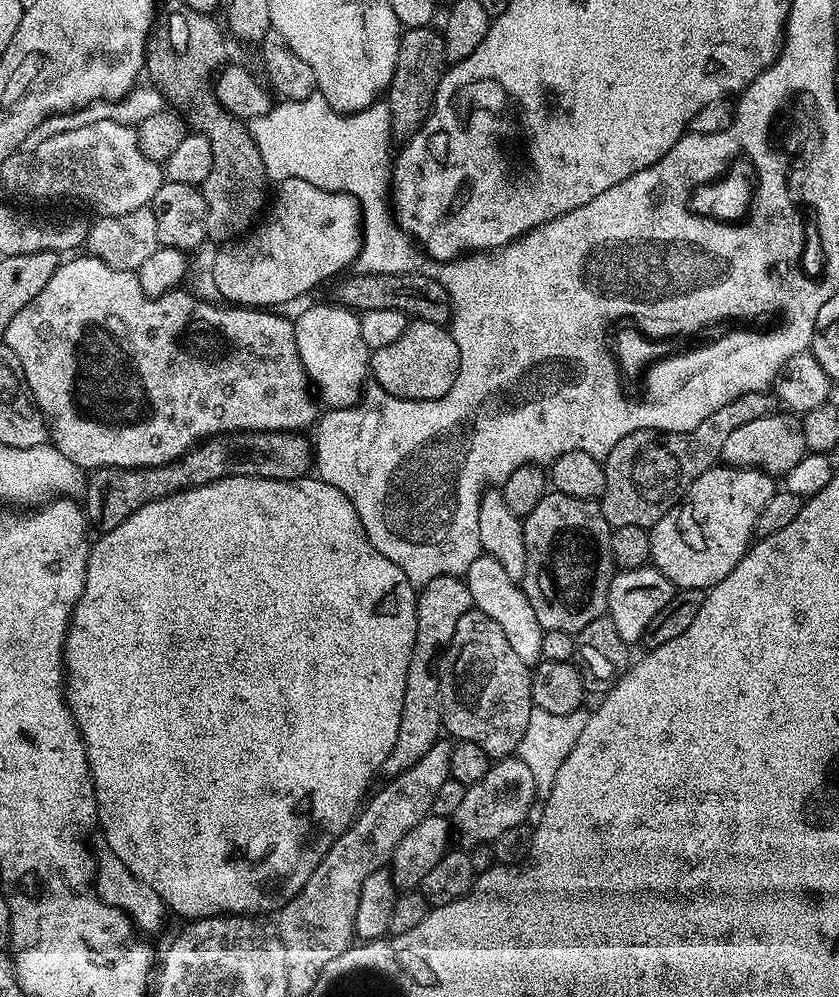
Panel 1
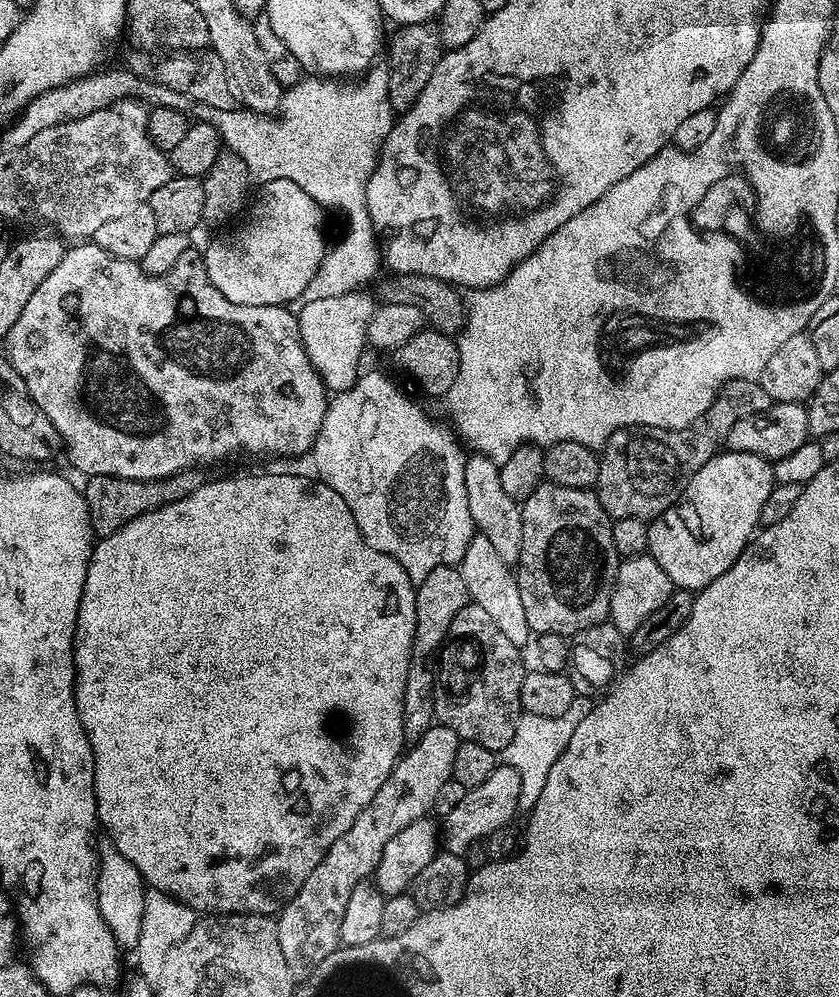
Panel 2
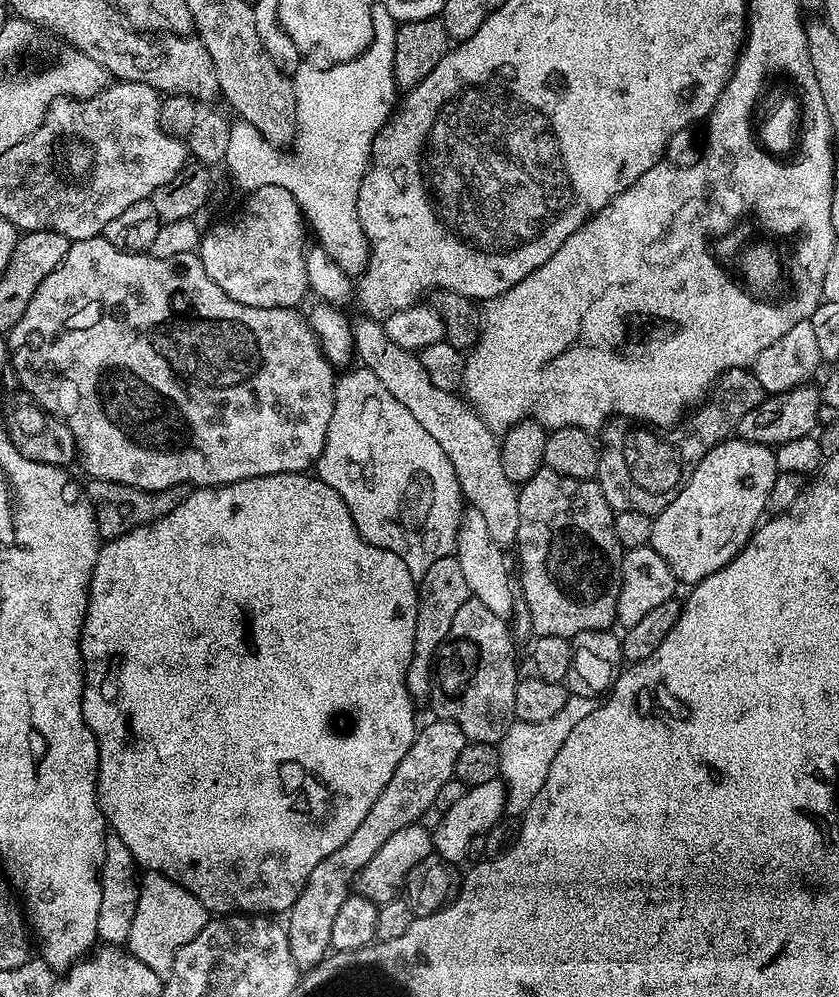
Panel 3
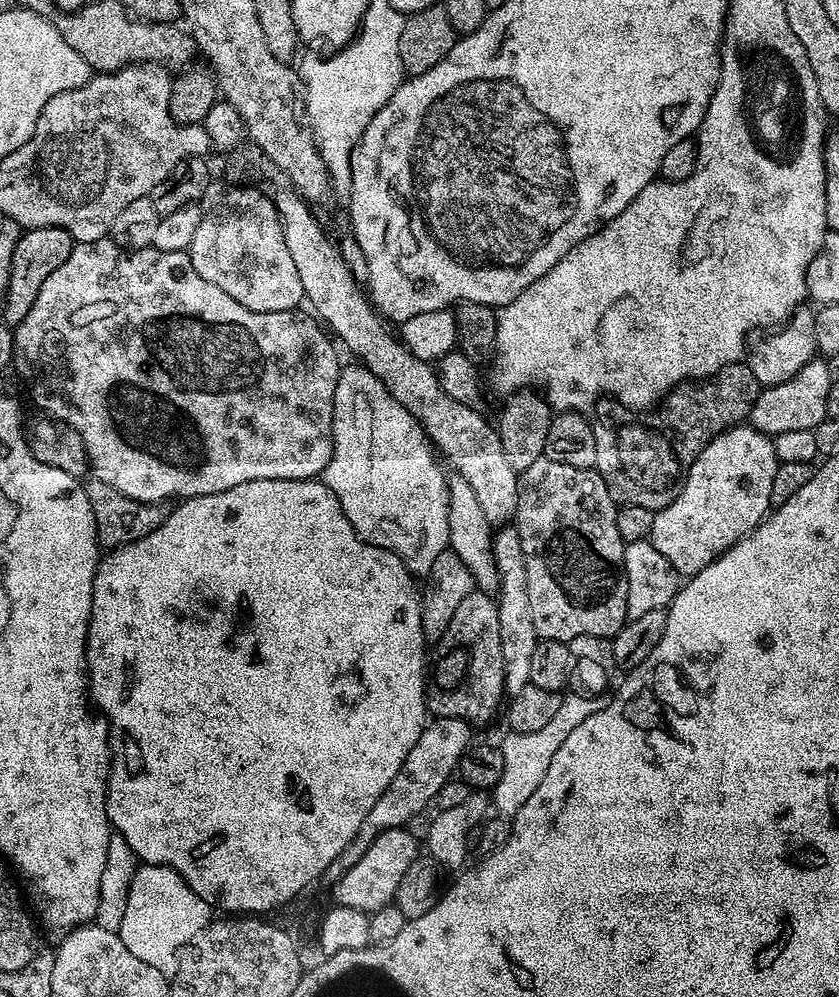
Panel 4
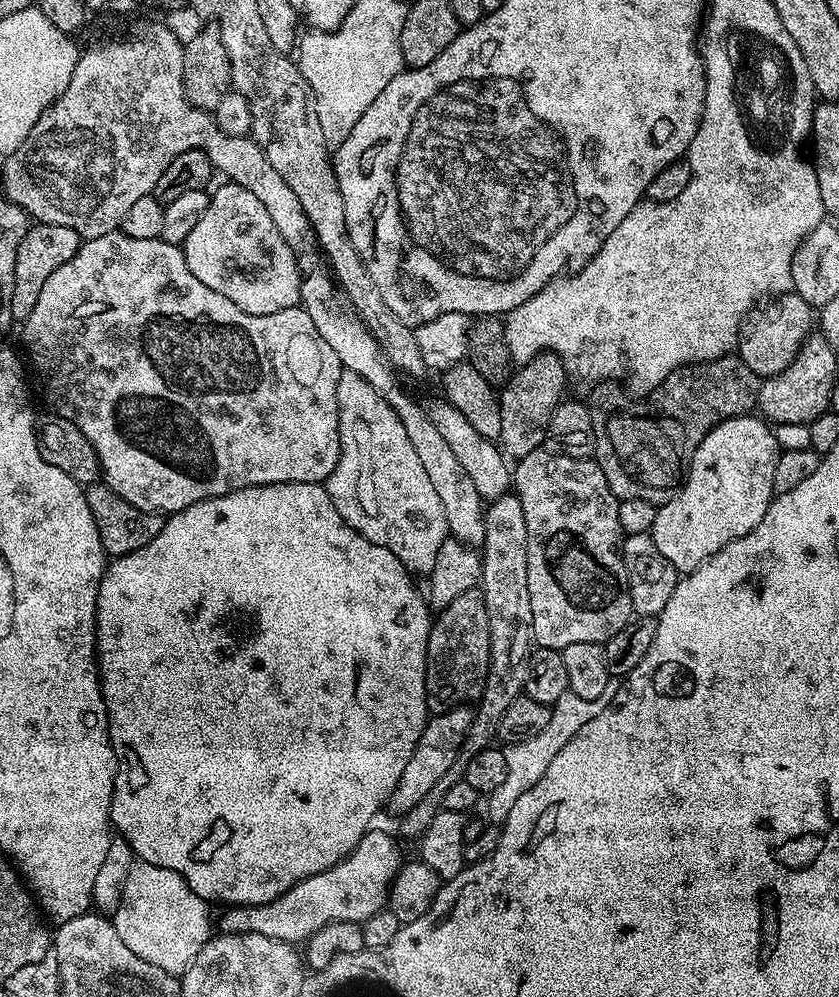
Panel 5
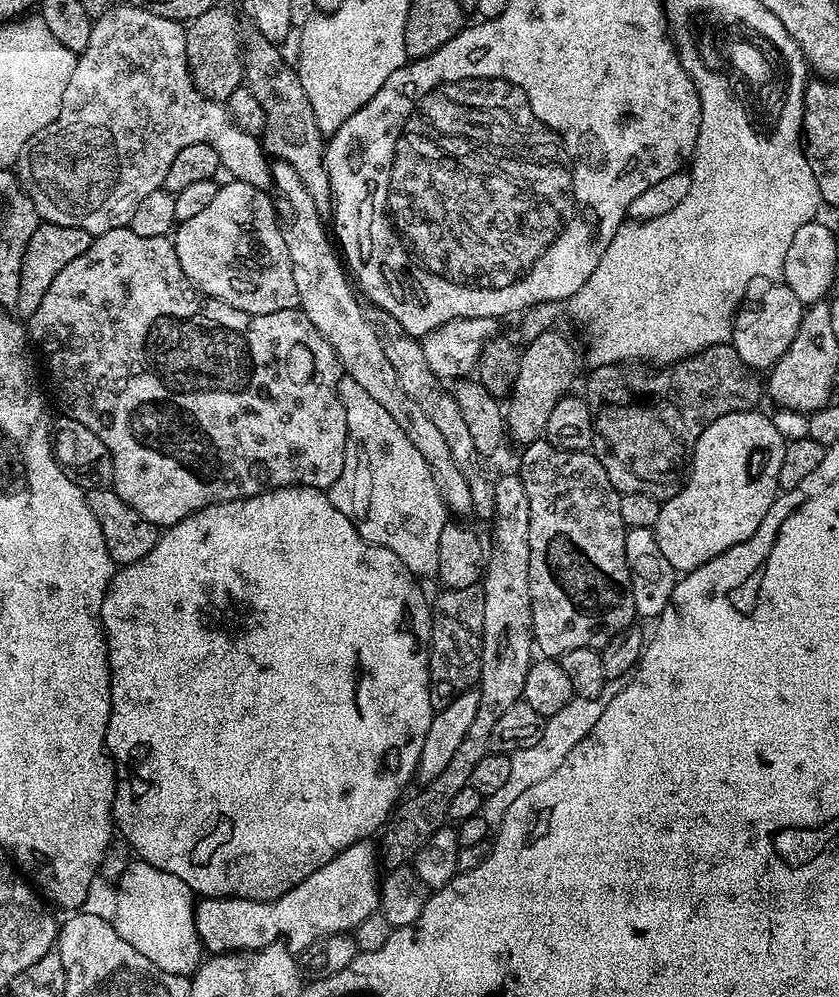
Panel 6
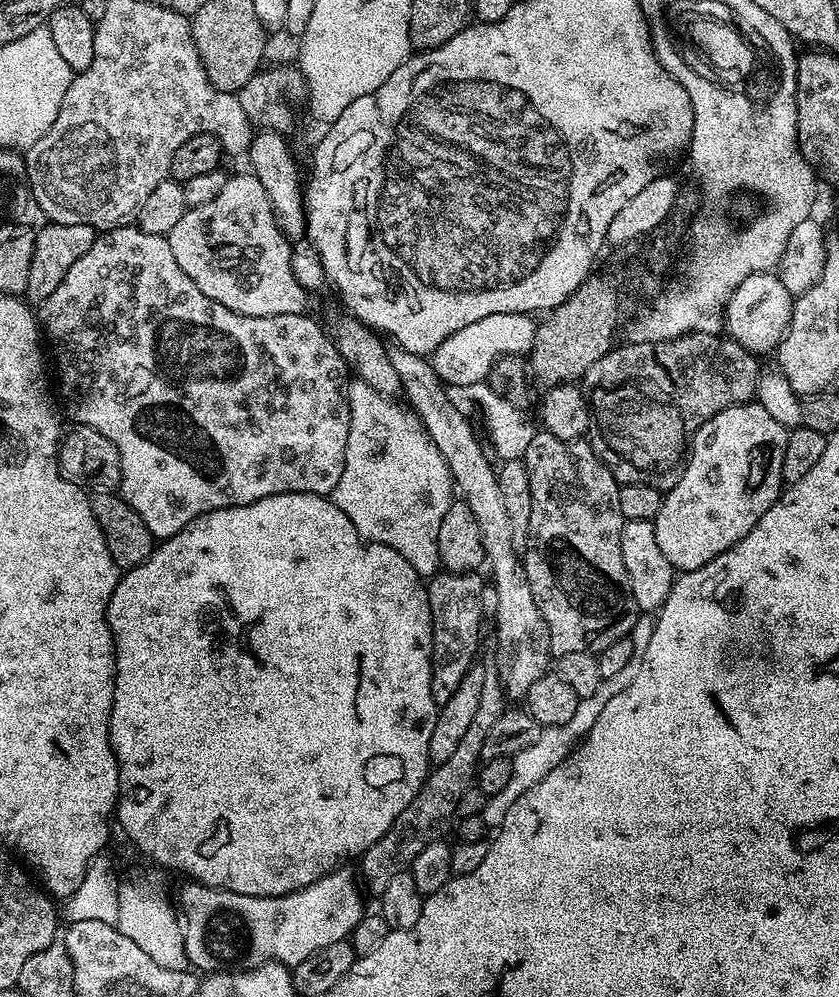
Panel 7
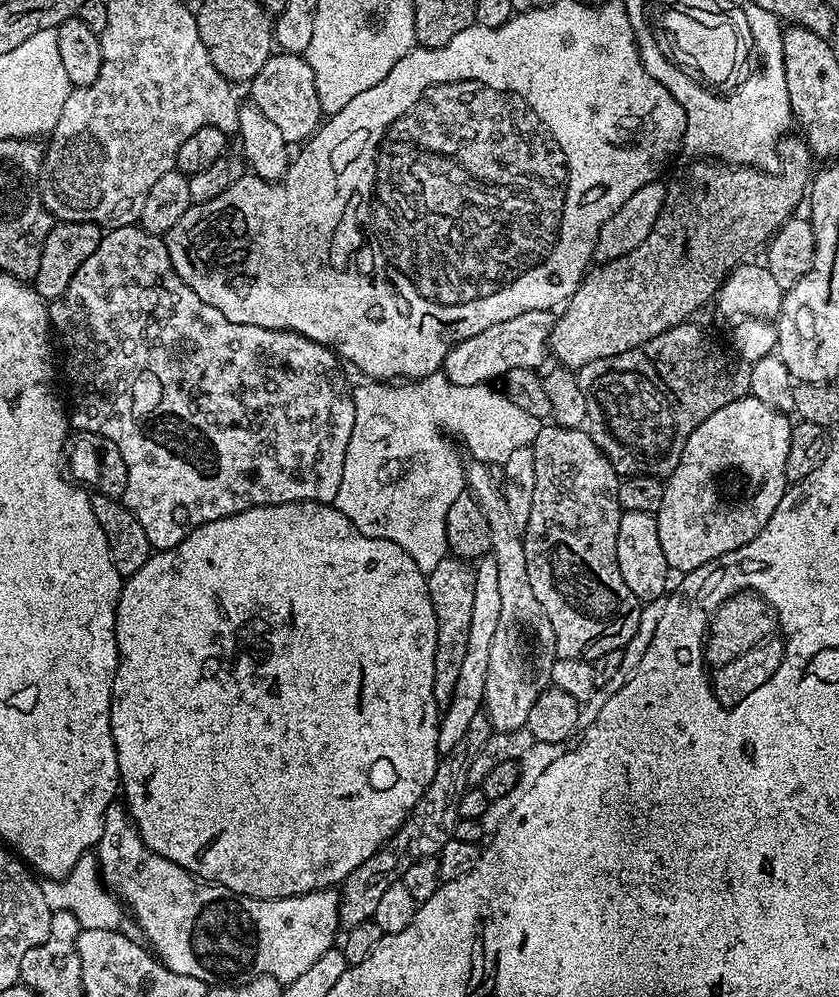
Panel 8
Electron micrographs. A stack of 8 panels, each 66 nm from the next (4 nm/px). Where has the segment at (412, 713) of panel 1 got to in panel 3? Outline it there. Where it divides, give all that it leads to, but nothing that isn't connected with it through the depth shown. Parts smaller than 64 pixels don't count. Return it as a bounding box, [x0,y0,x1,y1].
[406,555,470,701]

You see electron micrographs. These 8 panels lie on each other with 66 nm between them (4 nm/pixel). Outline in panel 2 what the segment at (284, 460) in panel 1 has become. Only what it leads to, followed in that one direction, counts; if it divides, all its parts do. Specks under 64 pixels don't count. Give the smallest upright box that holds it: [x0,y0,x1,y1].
[82,468,206,538]

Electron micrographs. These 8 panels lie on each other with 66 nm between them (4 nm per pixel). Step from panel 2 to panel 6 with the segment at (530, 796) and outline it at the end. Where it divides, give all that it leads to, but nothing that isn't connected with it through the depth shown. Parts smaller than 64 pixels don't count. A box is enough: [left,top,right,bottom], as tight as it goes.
[482,679,624,826]

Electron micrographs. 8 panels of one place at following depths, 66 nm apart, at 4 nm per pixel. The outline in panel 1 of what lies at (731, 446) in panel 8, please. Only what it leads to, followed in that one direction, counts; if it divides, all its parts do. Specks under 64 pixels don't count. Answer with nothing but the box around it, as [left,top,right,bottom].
[650,466,778,589]

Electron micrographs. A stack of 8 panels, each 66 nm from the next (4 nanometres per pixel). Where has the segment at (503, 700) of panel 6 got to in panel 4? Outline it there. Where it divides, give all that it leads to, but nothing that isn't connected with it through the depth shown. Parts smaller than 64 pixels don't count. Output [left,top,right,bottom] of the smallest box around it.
[492,526,538,697]

